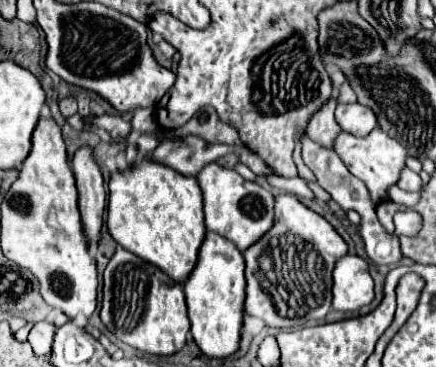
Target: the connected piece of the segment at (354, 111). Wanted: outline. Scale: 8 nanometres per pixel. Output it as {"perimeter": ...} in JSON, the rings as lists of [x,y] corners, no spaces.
{"perimeter":[[[337,104],[335,118],[343,132],[349,132],[353,136],[365,136],[369,130],[377,126],[377,118],[371,108],[361,104]]]}

